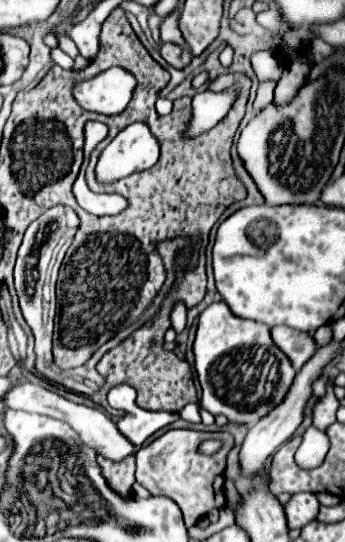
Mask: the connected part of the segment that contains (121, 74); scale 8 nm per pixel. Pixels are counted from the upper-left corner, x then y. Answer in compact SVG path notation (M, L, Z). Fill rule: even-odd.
M110 67L90 81L82 81L74 89L76 101L94 113L116 115L126 109L136 89L136 79L122 67Z

